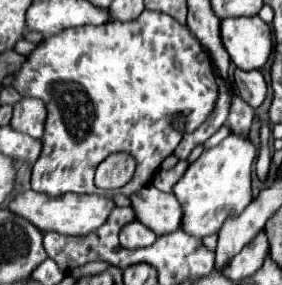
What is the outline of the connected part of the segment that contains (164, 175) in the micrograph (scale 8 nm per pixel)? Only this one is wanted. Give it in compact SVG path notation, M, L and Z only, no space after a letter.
M177 162L177 166L171 168L171 170L159 170L157 176L155 176L155 180L153 180L153 186L157 190L171 192L173 186L179 182L179 178L185 174L187 166L189 166L189 162Z

